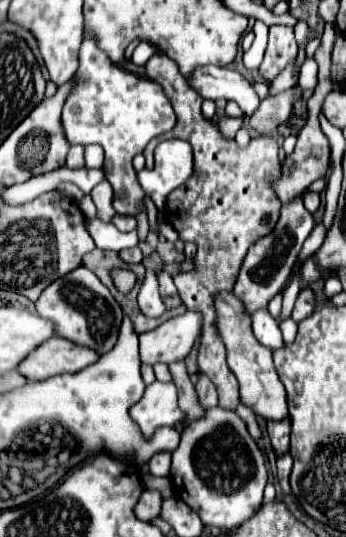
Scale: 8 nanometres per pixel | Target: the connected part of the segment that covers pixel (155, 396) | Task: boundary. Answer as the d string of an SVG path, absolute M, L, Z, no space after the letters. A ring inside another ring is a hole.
M152 382L142 400L130 408L130 416L140 426L144 436L150 436L160 426L176 426L188 416L178 408L178 388L174 382Z

